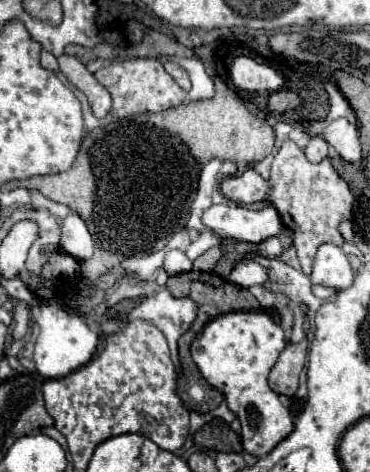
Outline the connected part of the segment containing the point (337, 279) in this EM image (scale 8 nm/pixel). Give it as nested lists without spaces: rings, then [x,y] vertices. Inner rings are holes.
[[[322,244],[316,252],[310,280],[314,284],[332,286],[338,290],[346,290],[354,282],[354,274],[348,262],[348,256],[336,244]]]

